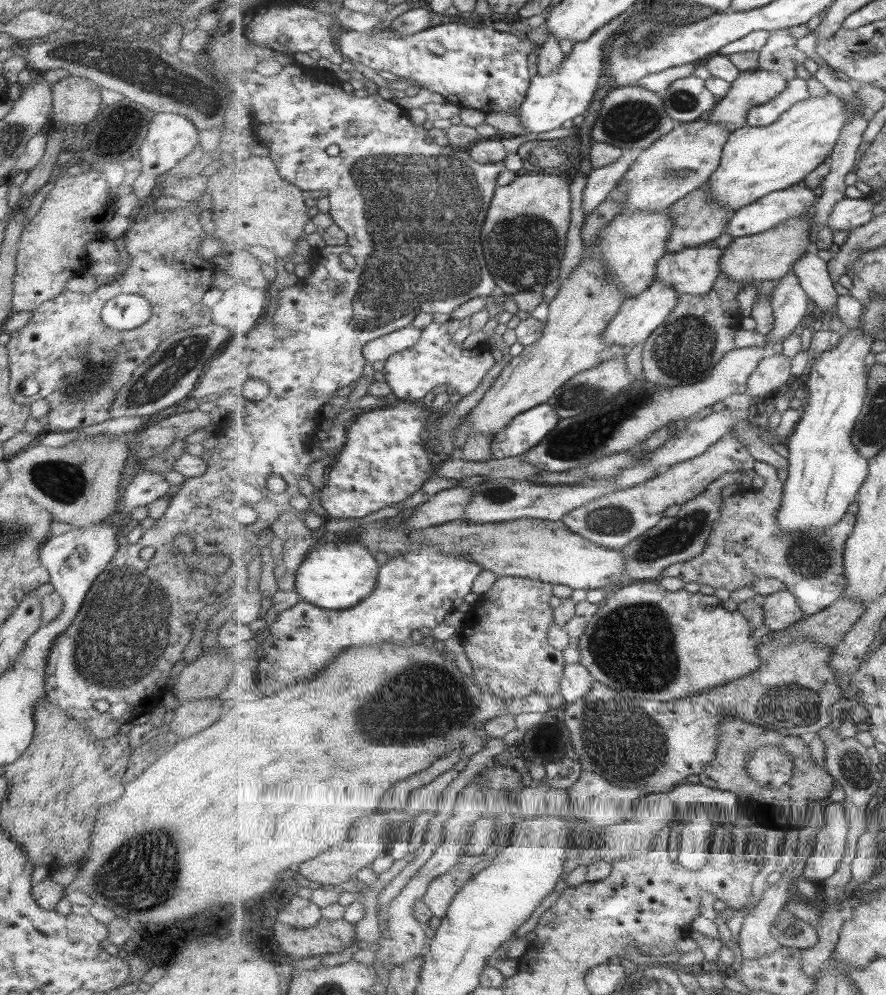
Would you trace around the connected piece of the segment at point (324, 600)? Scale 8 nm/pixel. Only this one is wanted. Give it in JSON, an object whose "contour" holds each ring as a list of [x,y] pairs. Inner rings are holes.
{"contour":[[[316,542],[295,575],[295,590],[305,602],[327,610],[345,610],[363,602],[378,585],[380,567],[372,549],[347,542]]]}

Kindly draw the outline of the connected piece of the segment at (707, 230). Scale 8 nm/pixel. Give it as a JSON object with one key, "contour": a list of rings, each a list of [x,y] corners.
{"contour":[[[703,186],[677,201],[666,212],[673,219],[673,233],[669,237],[667,250],[668,252],[681,252],[687,248],[697,248],[701,244],[707,244],[707,242],[715,241],[719,236],[723,236],[725,228],[735,216],[736,210],[724,207],[707,189],[707,186]]]}

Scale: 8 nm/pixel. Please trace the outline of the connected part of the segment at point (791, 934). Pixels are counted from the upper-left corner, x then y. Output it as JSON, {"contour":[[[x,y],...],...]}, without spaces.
{"contour":[[[787,910],[775,919],[772,933],[783,947],[801,950],[817,946],[820,937],[813,924],[797,918],[797,915]]]}

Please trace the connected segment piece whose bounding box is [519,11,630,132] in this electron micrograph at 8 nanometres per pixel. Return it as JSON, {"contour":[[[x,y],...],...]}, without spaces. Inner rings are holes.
{"contour":[[[630,11],[597,29],[590,40],[576,42],[573,50],[568,55],[564,55],[564,61],[559,67],[548,75],[541,76],[538,73],[534,75],[527,100],[523,103],[519,113],[527,132],[555,130],[555,128],[561,128],[561,124],[565,124],[567,120],[575,120],[577,116],[583,116],[587,112],[587,108],[591,106],[595,98],[595,92],[599,88],[599,80],[603,74],[605,45],[612,35],[621,33],[625,29],[629,13]]]}

